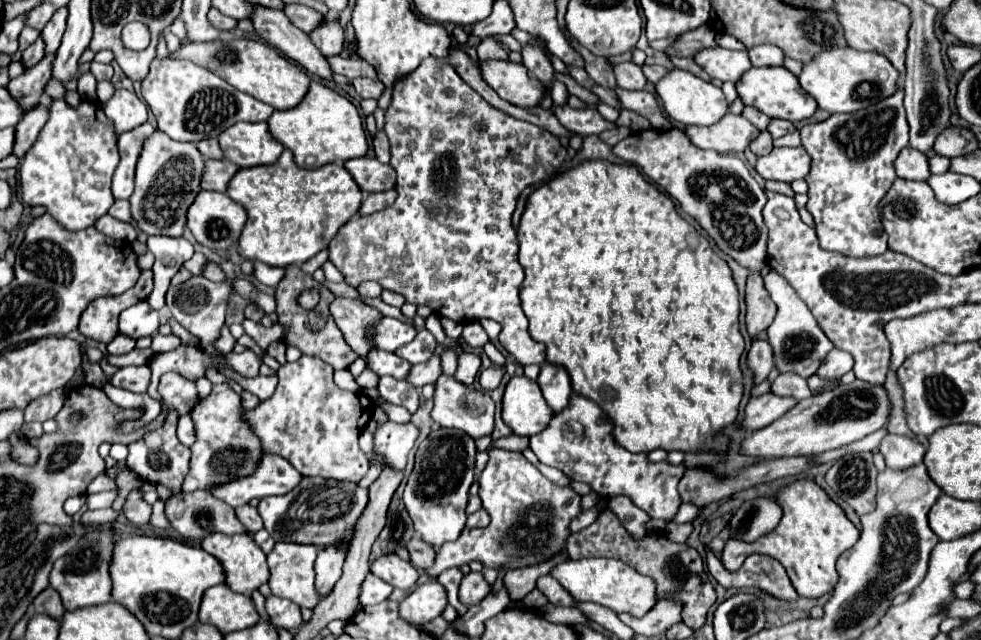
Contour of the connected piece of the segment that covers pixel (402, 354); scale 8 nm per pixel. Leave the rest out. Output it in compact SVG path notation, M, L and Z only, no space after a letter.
M423 328L423 330L417 332L417 336L409 344L401 346L399 350L395 350L395 354L399 358L407 360L409 364L419 364L419 362L427 362L427 358L433 356L435 346L437 346L435 336L429 330Z

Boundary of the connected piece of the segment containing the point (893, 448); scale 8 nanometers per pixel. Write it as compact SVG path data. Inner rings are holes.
M887 434L881 440L879 452L883 454L887 468L891 470L907 470L911 466L917 466L925 456L925 448L919 442L895 434Z

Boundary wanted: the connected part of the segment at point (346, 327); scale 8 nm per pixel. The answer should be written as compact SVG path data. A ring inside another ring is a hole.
M335 296L329 310L331 316L335 318L335 324L343 332L347 344L365 360L365 354L373 346L367 346L367 342L363 342L363 326L367 326L367 322L375 322L375 318L381 318L383 314L367 306L359 298L343 298L343 296Z

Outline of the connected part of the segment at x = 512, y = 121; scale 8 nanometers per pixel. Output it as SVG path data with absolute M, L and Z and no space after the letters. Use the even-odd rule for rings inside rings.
M425 58L425 62L421 62L421 66L417 70L413 70L407 78L399 80L395 86L393 86L393 100L391 100L391 106L387 108L385 112L385 134L391 142L391 166L395 168L397 172L397 200L393 206L381 210L381 212L375 212L371 216L359 216L359 218L351 218L347 224L343 224L339 228L339 232L335 234L335 238L331 240L329 244L329 260L335 264L335 268L343 274L343 280L357 288L361 282L365 280L375 280L381 284L381 288L387 288L387 290L393 290L397 294L401 294L407 302L415 304L415 306L429 306L435 314L443 316L443 318L449 318L453 322L471 322L471 320L479 320L479 318L491 318L495 322L501 324L501 332L499 332L499 342L501 346L515 358L517 364L521 366L529 366L529 364L541 364L545 362L545 346L535 342L529 332L527 332L527 318L521 310L521 298L519 298L519 288L521 288L521 282L525 278L523 274L523 268L521 264L517 262L517 234L511 226L511 214L515 210L515 204L517 204L517 198L519 194L535 184L535 182L541 182L545 180L549 174L553 174L557 168L561 168L563 160L565 160L565 148L563 144L559 142L557 136L553 136L551 132L535 126L535 124L529 124L529 122L523 122L523 120L517 120L517 118L511 118L509 114L503 114L501 110L493 108L491 104L483 102L483 98L479 98L479 94L475 94L475 90L471 90L471 86L467 86L461 76L455 72L455 68L449 64L447 58ZM421 130L429 130L433 134L435 140L425 140L425 142L419 142L417 136Z

